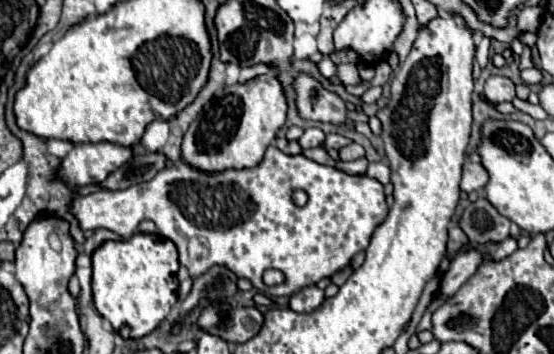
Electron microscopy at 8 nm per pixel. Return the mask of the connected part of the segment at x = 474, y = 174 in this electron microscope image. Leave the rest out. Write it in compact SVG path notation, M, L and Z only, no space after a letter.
M465 162L463 164L463 178L461 178L461 190L471 192L471 190L481 190L489 182L489 174L485 174L485 166L481 162Z

